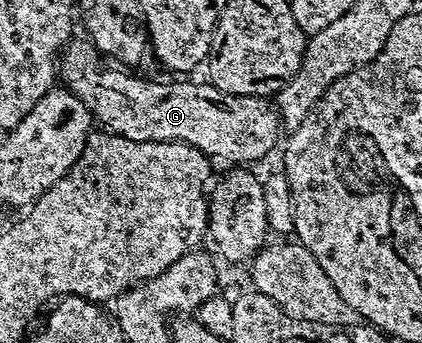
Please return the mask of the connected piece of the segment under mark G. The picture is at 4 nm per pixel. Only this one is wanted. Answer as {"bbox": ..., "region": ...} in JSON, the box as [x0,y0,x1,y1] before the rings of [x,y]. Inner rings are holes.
{"bbox":[60,41,280,165],"region":[[[71,41],[66,44],[66,50],[60,56],[60,83],[65,90],[70,91],[76,96],[80,102],[90,111],[94,116],[94,122],[103,132],[111,135],[119,135],[128,141],[136,143],[186,143],[189,147],[195,147],[200,153],[206,155],[207,159],[217,161],[219,159],[222,163],[230,163],[226,165],[254,165],[250,163],[258,163],[261,159],[266,159],[270,155],[270,150],[278,143],[278,131],[280,132],[280,116],[272,106],[271,100],[266,97],[259,97],[256,95],[239,95],[237,97],[232,95],[225,95],[222,91],[217,91],[209,82],[203,83],[145,83],[142,79],[137,79],[134,73],[127,73],[125,70],[113,71],[109,67],[111,64],[95,49],[94,44],[89,41],[77,43]]]}

